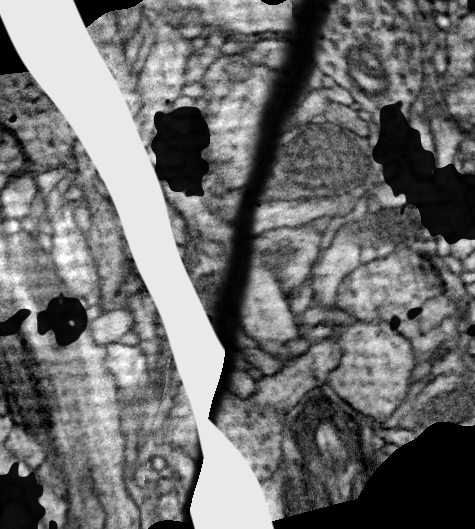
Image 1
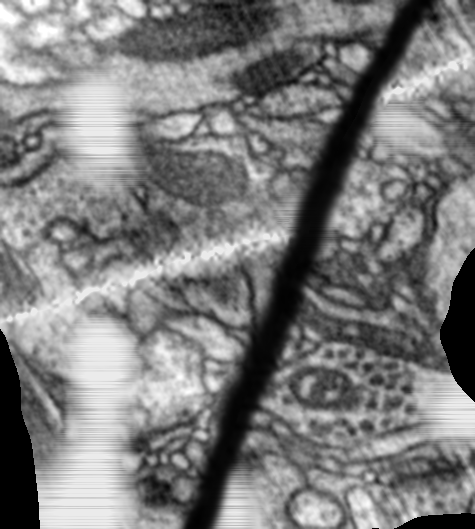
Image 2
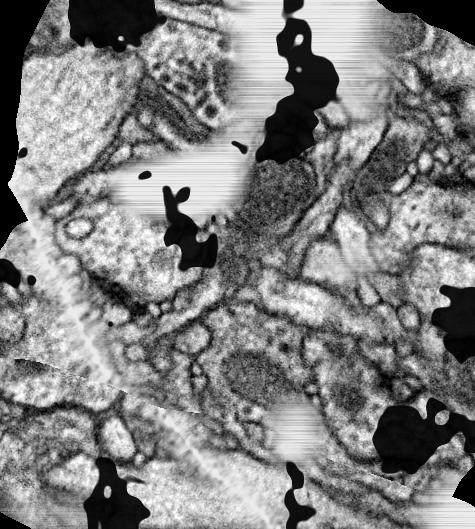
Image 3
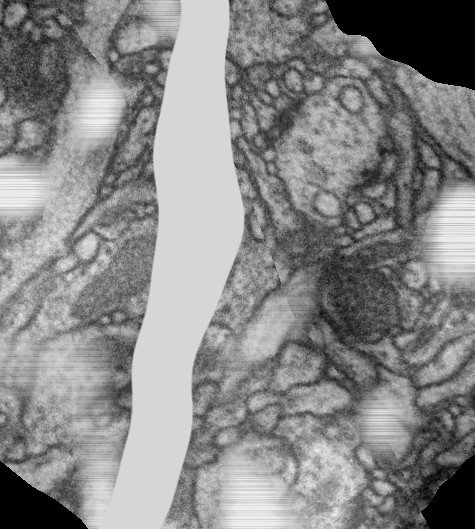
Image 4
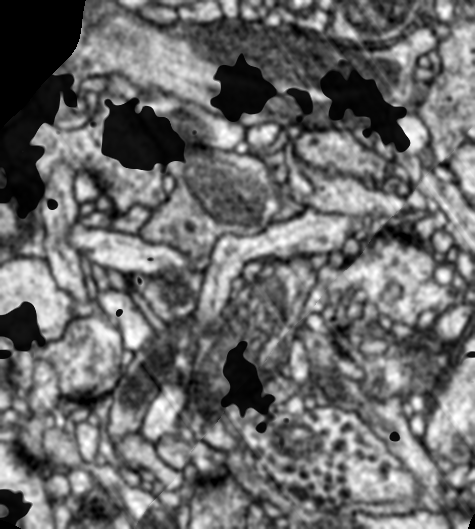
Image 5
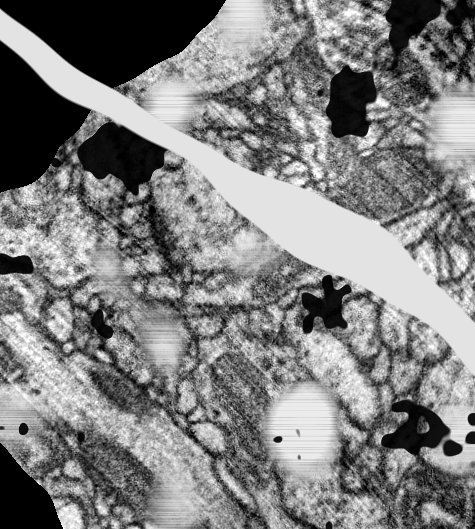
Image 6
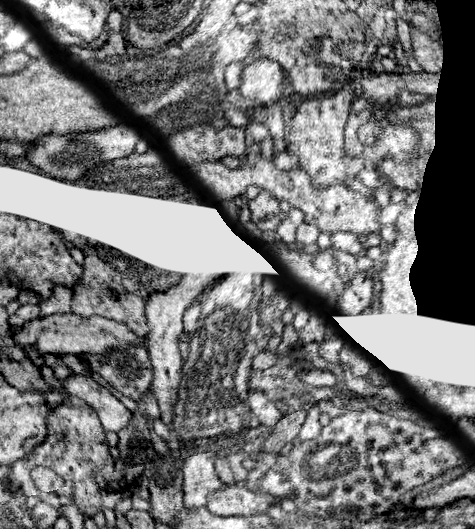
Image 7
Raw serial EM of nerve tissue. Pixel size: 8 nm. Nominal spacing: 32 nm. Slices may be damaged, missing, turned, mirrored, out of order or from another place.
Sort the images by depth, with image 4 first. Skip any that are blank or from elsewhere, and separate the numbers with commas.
4, 3, 6, 2, 1, 7, 5

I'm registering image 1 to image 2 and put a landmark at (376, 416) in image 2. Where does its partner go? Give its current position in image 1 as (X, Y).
(380, 19)

